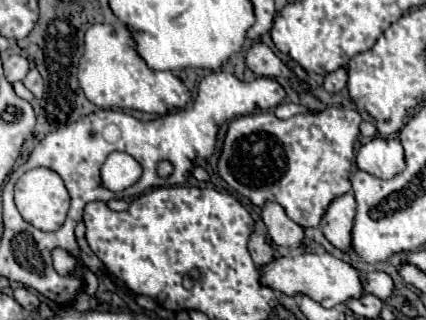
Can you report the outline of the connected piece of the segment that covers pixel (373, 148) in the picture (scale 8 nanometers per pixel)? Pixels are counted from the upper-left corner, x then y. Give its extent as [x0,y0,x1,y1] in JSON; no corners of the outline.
[357,137,405,179]

